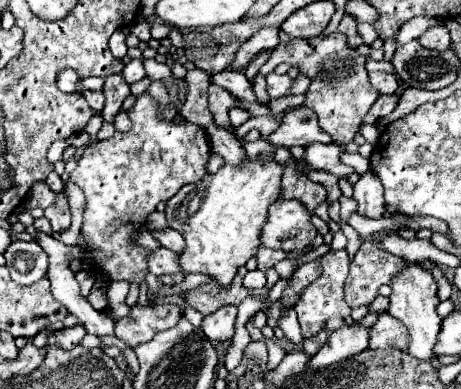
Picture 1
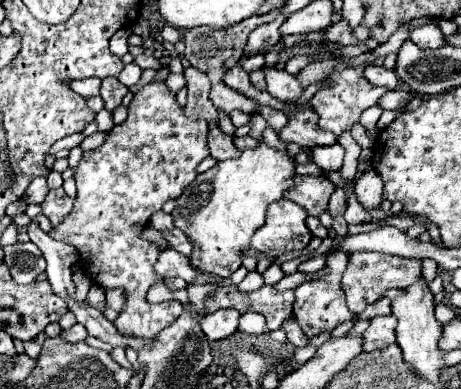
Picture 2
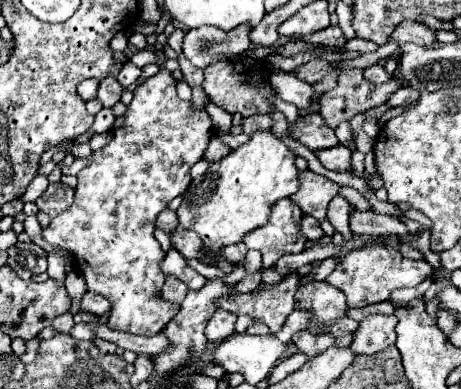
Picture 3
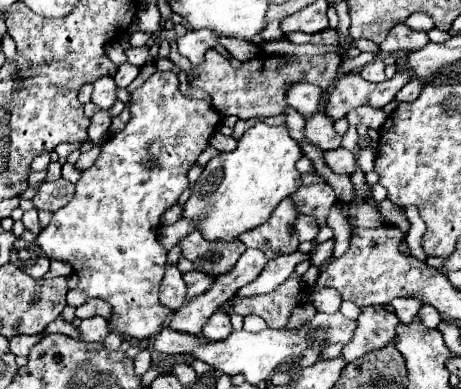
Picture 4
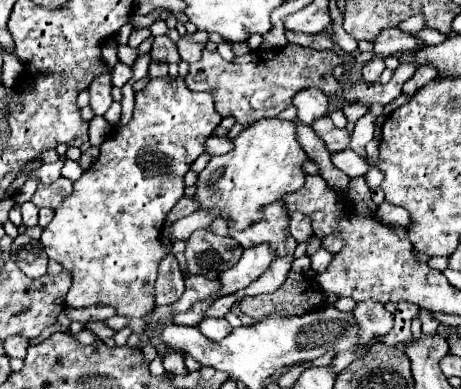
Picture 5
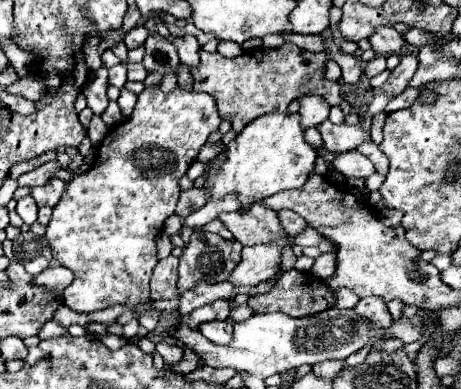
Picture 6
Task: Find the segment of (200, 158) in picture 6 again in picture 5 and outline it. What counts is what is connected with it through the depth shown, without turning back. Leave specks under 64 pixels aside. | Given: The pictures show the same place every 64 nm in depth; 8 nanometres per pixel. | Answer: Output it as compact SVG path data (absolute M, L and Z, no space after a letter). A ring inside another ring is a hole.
M212 136L206 140L206 154L210 156L220 156L220 154L226 154L232 150L232 142L228 138L222 138L222 136Z

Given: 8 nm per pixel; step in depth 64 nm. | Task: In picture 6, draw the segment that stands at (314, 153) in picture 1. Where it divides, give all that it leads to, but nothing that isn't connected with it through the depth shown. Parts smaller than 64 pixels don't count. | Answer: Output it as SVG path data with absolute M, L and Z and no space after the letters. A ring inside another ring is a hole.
M344 152L340 156L336 156L336 160L332 162L336 166L336 170L340 170L346 178L368 178L370 174L376 172L372 160L364 154L356 152Z

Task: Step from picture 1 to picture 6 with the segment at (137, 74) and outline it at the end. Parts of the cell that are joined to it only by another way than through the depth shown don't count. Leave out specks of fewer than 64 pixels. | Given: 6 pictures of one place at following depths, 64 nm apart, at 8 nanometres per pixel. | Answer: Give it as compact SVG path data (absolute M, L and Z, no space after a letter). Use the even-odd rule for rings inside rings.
M116 64L112 68L108 68L108 82L116 88L122 88L126 82L126 64Z

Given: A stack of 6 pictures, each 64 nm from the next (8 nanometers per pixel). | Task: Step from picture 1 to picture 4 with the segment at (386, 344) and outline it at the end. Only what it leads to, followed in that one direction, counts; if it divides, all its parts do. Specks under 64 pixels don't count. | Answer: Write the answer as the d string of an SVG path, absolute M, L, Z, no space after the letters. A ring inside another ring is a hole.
M362 306L358 316L358 328L354 332L354 338L350 344L344 346L342 350L342 360L350 364L352 360L364 356L366 352L372 352L376 348L386 346L398 326L398 318L392 312L386 312L382 306Z

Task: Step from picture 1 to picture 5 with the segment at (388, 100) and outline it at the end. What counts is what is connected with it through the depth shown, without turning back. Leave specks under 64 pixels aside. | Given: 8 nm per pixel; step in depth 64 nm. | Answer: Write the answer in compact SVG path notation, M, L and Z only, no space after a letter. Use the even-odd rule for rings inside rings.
M430 64L418 66L416 72L414 72L414 76L404 84L404 94L412 96L418 88L422 88L424 84L428 84L430 80L436 80L438 76L440 76L440 72L438 72L434 66L430 66Z

